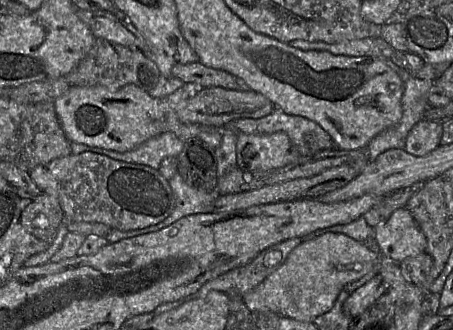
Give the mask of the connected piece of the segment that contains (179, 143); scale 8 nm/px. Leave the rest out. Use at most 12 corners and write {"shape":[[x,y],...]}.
{"shape":[[168,132],[126,152],[71,142],[73,154],[90,151],[158,170],[185,142]]}

